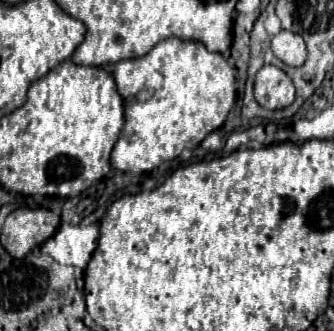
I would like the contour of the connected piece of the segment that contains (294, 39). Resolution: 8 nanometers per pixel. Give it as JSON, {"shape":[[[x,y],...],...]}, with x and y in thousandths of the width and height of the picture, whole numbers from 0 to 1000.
{"shape":[[[838,94],[832,106],[820,106],[814,112],[814,154],[844,190],[856,190],[868,202],[910,196],[916,172],[922,172],[910,118],[874,94]]]}

